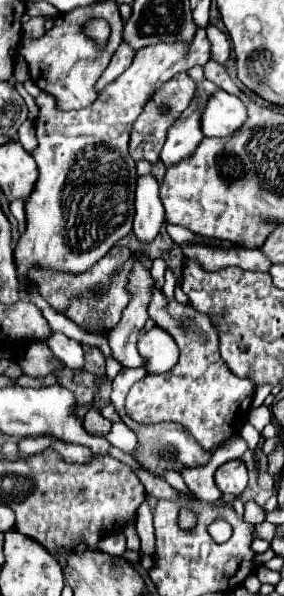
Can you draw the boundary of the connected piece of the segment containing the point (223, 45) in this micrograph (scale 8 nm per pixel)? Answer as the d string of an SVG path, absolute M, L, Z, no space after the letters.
M213 25L207 27L207 35L211 41L211 59L215 59L217 63L225 63L229 57L229 51L231 51L227 37Z

